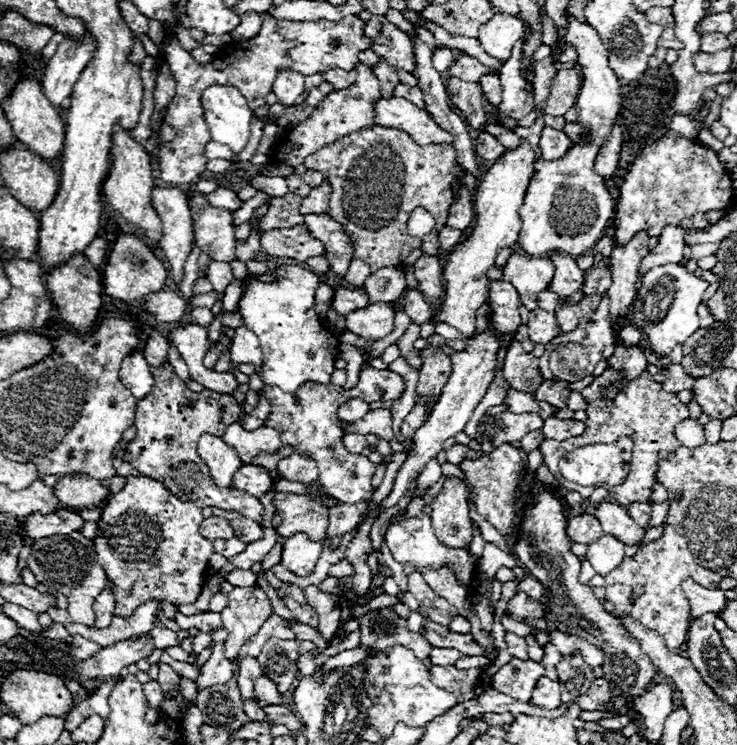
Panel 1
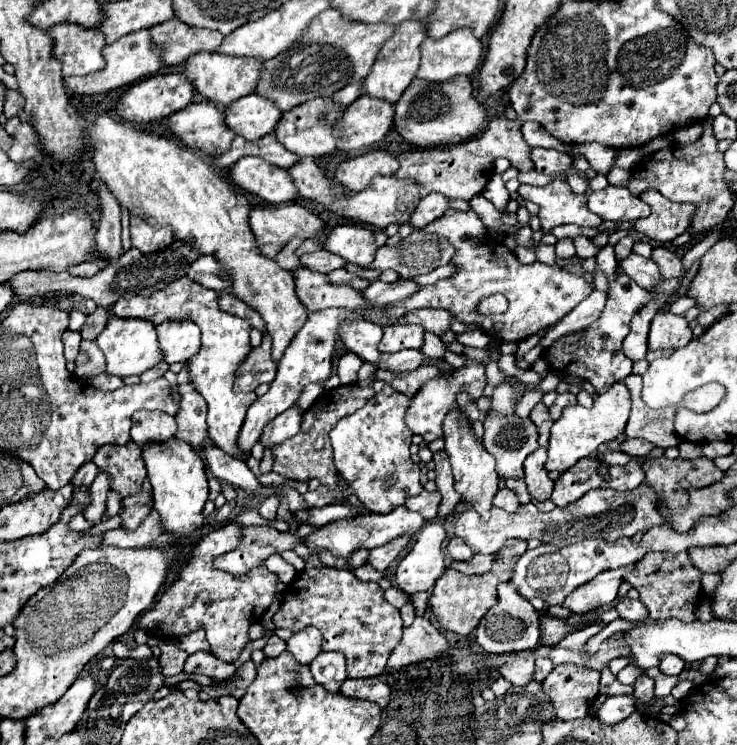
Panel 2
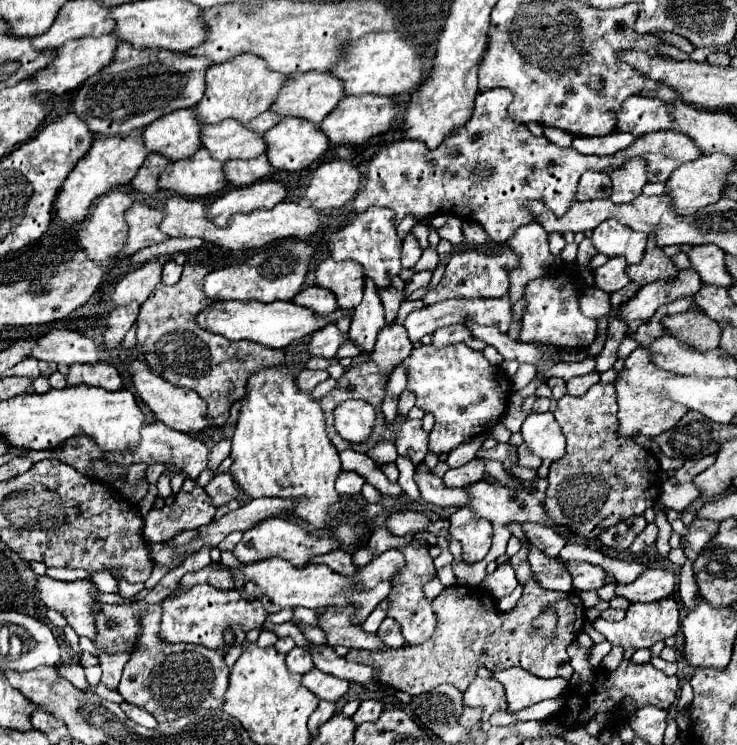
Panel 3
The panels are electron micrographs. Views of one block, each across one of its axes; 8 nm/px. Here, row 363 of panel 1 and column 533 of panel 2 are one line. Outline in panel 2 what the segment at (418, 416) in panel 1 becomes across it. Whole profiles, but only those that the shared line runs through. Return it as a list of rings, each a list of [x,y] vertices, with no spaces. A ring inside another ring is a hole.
[[[488,414],[484,420],[484,448],[496,458],[500,478],[522,478],[524,460],[538,448],[538,430],[530,418]]]

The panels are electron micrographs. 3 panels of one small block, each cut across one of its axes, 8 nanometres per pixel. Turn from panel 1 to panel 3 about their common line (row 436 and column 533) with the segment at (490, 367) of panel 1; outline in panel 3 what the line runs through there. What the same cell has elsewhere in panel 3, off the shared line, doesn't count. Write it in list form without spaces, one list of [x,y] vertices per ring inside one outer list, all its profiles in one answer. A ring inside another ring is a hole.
[[[552,412],[530,414],[522,424],[522,436],[526,446],[532,448],[538,458],[558,460],[564,456],[566,438]]]

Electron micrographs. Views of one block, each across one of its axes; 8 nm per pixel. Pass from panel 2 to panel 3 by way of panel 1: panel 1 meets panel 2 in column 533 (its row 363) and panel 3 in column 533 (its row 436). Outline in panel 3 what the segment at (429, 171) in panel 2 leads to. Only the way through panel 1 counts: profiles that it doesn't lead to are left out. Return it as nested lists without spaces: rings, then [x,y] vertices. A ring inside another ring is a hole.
[[[504,88],[488,90],[476,96],[476,108],[472,118],[460,128],[450,134],[436,150],[424,148],[422,142],[414,140],[400,140],[386,148],[382,148],[370,162],[366,186],[358,196],[354,198],[354,210],[364,212],[370,206],[382,206],[396,212],[396,224],[412,212],[416,220],[426,220],[432,216],[448,214],[448,216],[474,216],[474,218],[462,218],[462,220],[476,220],[484,226],[486,234],[496,242],[506,242],[516,228],[522,226],[522,202],[526,200],[540,200],[544,202],[556,216],[562,216],[570,204],[574,202],[578,180],[584,172],[608,172],[622,168],[628,158],[644,158],[648,166],[648,182],[666,182],[668,176],[682,164],[700,158],[700,150],[694,146],[694,142],[678,132],[654,132],[642,138],[636,138],[628,148],[612,154],[612,156],[584,156],[570,148],[560,148],[554,142],[550,142],[546,136],[534,136],[526,126],[518,126],[512,122],[508,114],[508,104],[512,102],[512,92]]]

